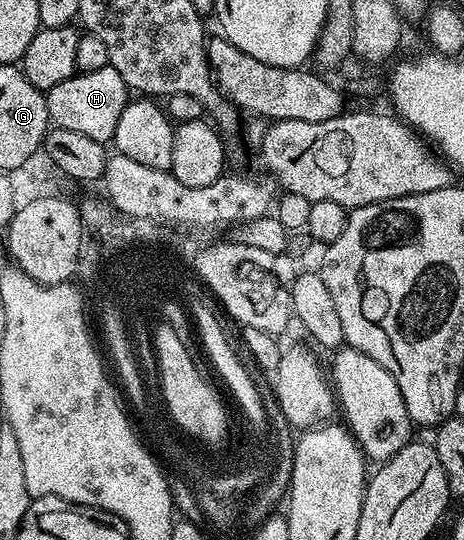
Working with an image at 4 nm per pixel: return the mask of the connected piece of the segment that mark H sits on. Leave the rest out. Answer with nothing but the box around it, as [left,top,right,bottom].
[46,64,129,143]

